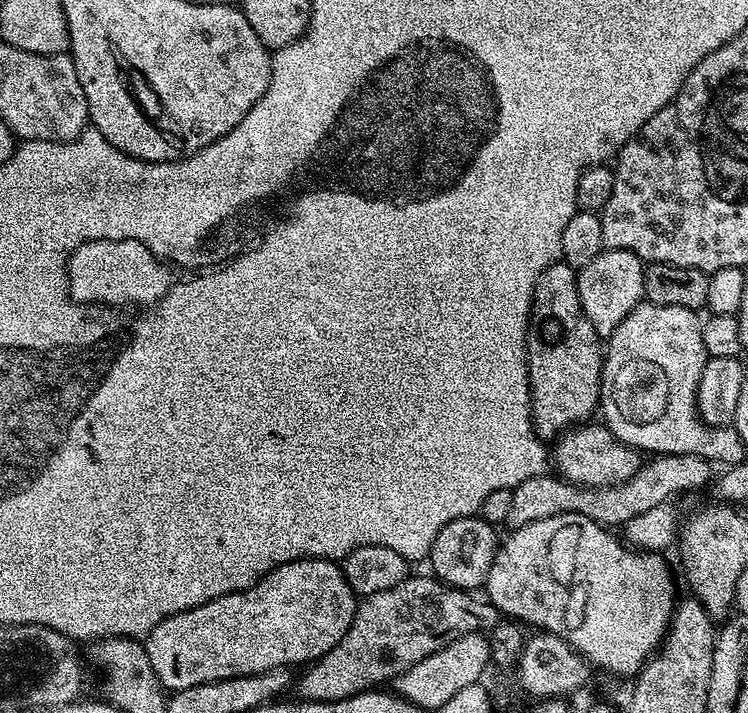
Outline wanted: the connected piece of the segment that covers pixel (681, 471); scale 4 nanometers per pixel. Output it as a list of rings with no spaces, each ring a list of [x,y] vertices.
[[[670,454],[669,456],[653,455],[641,463],[640,468],[626,482],[608,484],[604,488],[585,488],[579,484],[572,484],[556,474],[545,474],[526,478],[518,487],[512,489],[512,501],[510,502],[510,512],[506,521],[509,529],[515,530],[526,526],[530,522],[542,522],[542,518],[554,518],[558,514],[570,514],[577,512],[594,522],[605,526],[620,524],[627,526],[630,518],[638,518],[638,514],[646,514],[646,510],[654,510],[654,506],[669,503],[679,492],[688,492],[694,488],[702,487],[708,479],[711,481],[713,465],[707,460],[698,458],[694,454]]]

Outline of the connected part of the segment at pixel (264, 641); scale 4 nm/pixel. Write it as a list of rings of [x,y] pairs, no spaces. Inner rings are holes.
[[[311,558],[306,560],[291,560],[274,570],[270,570],[257,584],[250,585],[246,590],[231,592],[222,598],[214,598],[210,602],[194,606],[190,610],[182,610],[178,614],[167,616],[162,622],[158,622],[158,626],[154,626],[154,630],[150,630],[150,634],[143,641],[143,645],[146,654],[150,658],[150,666],[154,666],[154,674],[159,678],[160,683],[164,685],[165,689],[168,690],[202,686],[206,682],[218,682],[219,680],[234,678],[235,676],[262,674],[266,670],[274,670],[274,666],[282,666],[283,668],[292,668],[293,666],[297,666],[296,664],[308,666],[323,658],[328,651],[339,649],[339,643],[346,632],[350,630],[351,622],[354,621],[357,603],[358,597],[353,592],[352,587],[346,582],[344,569],[339,563],[331,560],[314,560]]]

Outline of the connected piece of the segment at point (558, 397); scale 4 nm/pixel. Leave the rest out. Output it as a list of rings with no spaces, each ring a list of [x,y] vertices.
[[[563,262],[552,264],[542,270],[532,295],[532,314],[528,317],[532,428],[545,442],[555,441],[561,434],[591,421],[600,407],[605,349],[602,337],[582,310],[576,273],[577,269]]]

